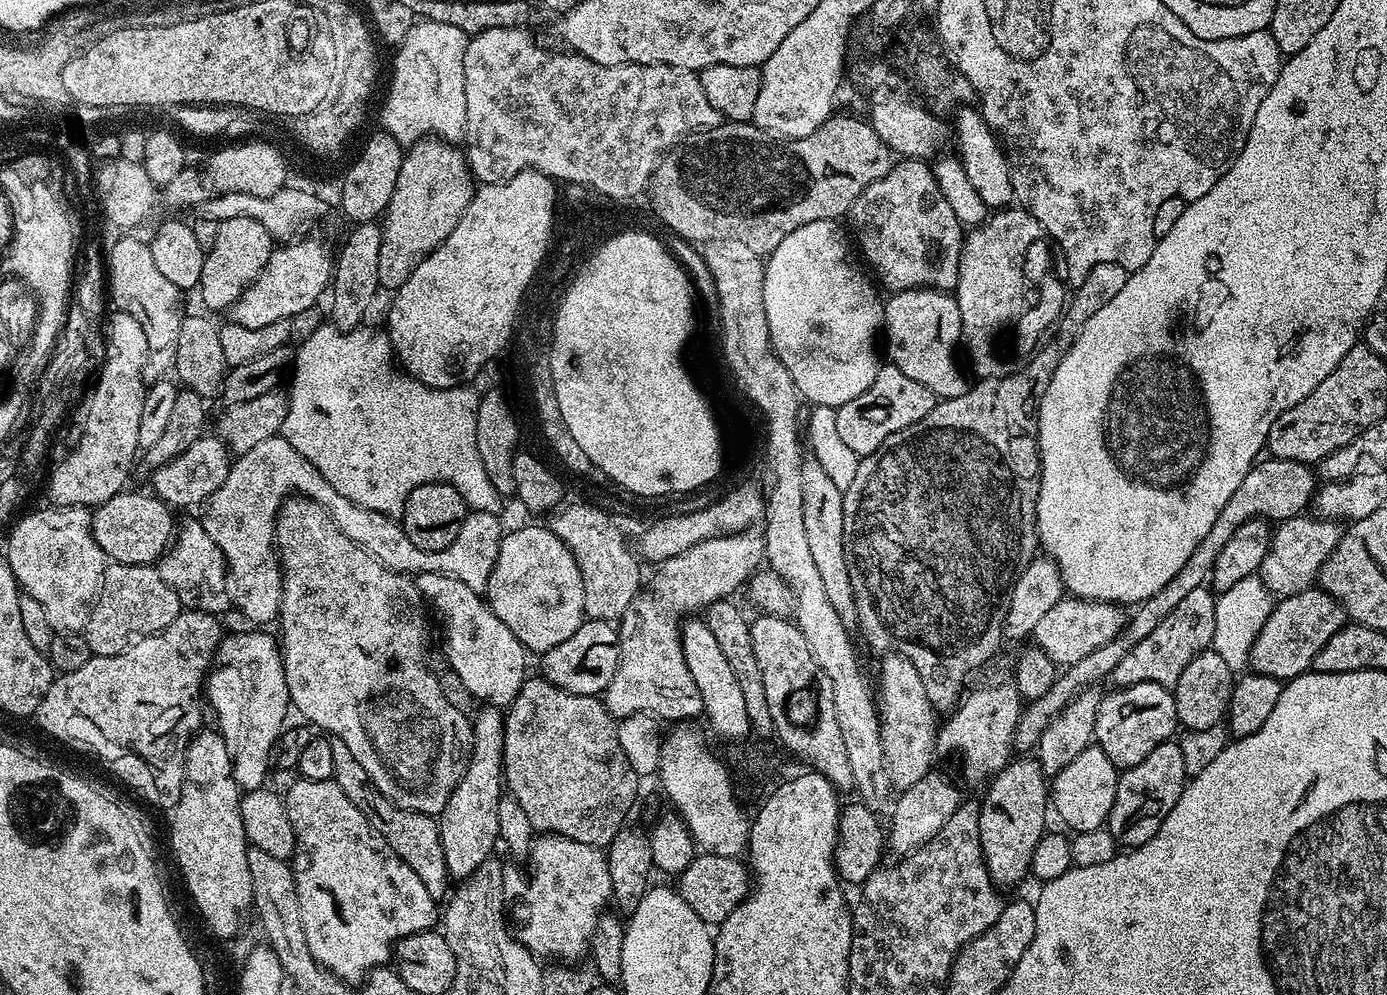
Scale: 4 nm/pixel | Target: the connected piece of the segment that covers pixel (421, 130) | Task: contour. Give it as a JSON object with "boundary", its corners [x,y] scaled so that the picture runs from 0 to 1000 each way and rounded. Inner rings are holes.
{"boundary":[[[304,19],[291,33],[291,39],[285,49],[286,61],[281,69],[281,83],[276,97],[277,110],[274,113],[276,132],[281,134],[290,147],[296,147],[308,137],[320,138],[324,143],[332,140],[336,127],[336,74],[333,70],[333,58],[338,39],[338,33],[330,30],[330,26]]]}

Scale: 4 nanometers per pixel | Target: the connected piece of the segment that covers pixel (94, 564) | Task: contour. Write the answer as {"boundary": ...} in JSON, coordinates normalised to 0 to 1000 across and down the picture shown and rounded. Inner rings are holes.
{"boundary":[[[34,510],[14,519],[8,528],[9,540],[4,552],[6,567],[15,592],[33,613],[33,622],[38,633],[60,636],[69,600],[72,598],[76,560],[66,540],[64,512]]]}

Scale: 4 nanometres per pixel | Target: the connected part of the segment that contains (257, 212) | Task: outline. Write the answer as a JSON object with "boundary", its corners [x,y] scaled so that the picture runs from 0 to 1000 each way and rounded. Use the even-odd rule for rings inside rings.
{"boundary":[[[206,187],[200,191],[200,195],[195,195],[192,199],[185,199],[184,195],[172,195],[171,193],[159,193],[154,196],[146,207],[146,216],[152,221],[159,222],[163,219],[183,219],[196,236],[197,242],[210,243],[223,236],[222,233],[234,216],[236,209],[225,193],[219,189]]]}

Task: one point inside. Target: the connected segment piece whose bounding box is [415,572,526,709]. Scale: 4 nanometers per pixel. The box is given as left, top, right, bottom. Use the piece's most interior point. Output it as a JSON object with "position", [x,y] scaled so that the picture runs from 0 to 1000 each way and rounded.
{"position":[348,656]}

